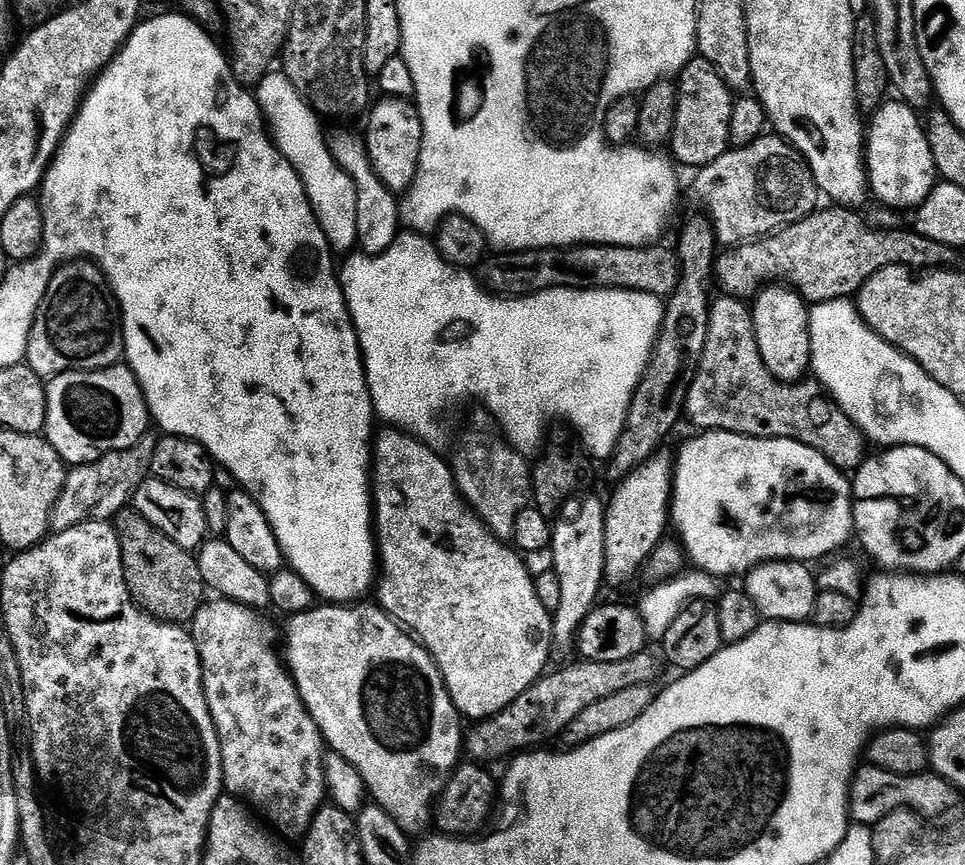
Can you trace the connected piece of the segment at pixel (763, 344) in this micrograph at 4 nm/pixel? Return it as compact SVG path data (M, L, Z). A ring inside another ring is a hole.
M769 286L755 297L750 309L761 356L770 374L786 384L803 381L814 364L814 320L804 297L794 288Z

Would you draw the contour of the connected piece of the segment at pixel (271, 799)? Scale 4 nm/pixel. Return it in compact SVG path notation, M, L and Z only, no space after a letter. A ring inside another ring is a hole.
M225 598L212 599L201 604L196 612L195 620L191 621L190 631L196 637L196 645L200 647L200 660L204 664L204 693L208 699L208 709L214 718L214 726L220 739L222 766L224 767L224 787L227 795L235 796L237 800L251 806L273 829L281 828L288 836L307 837L316 817L320 815L325 807L326 797L329 795L325 772L326 757L324 758L324 752L326 753L325 733L322 731L321 725L320 728L316 725L317 717L315 715L312 717L308 713L311 712L309 705L305 704L303 697L300 696L300 691L296 687L296 681L293 679L291 671L282 663L281 649L280 652L276 649L275 626L255 608Z

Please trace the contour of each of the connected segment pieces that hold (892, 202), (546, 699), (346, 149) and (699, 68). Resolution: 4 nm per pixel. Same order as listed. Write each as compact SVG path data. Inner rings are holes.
M903 102L881 103L875 109L866 132L866 167L871 191L884 204L892 208L915 210L933 192L938 183L936 163L928 145L925 125L920 124L918 112ZM900 140L902 144L890 144Z
M645 650L622 662L584 660L554 673L553 676L545 675L520 695L509 708L504 708L497 716L490 716L472 726L472 729L467 729L466 748L467 751L472 751L471 759L476 762L500 760L503 756L511 757L517 750L543 745L540 743L547 736L563 737L571 723L584 710L593 706L594 702L609 698L621 690L630 690L630 686L655 685L660 676L661 657L657 656L652 650Z
M342 130L330 136L328 145L332 157L341 169L353 181L356 189L356 231L357 241L365 255L377 256L384 253L393 245L402 230L402 210L398 206L397 195L376 176L372 160L369 156L367 141L363 135Z
M703 58L695 59L679 77L679 100L677 102L677 122L674 137L676 152L674 156L681 165L699 170L707 164L713 164L718 158L722 158L724 152L729 151L732 144L732 105L734 103L733 89L716 72L716 69Z

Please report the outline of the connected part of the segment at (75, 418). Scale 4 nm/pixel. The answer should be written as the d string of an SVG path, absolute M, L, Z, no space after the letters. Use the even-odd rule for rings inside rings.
M131 367L99 368L96 372L68 370L47 385L46 439L58 450L65 465L93 464L111 452L137 447L150 425L150 409Z

